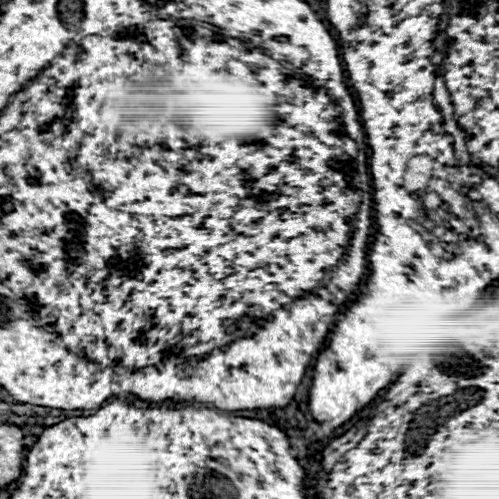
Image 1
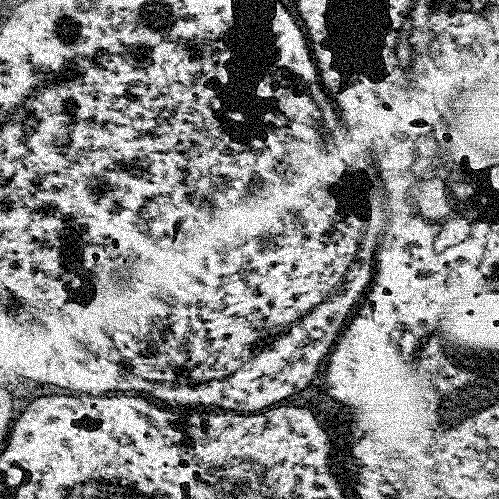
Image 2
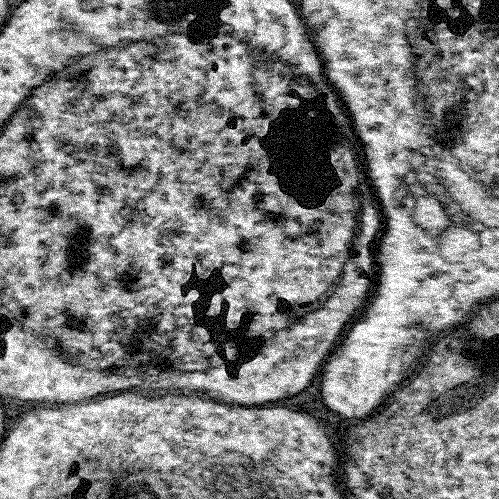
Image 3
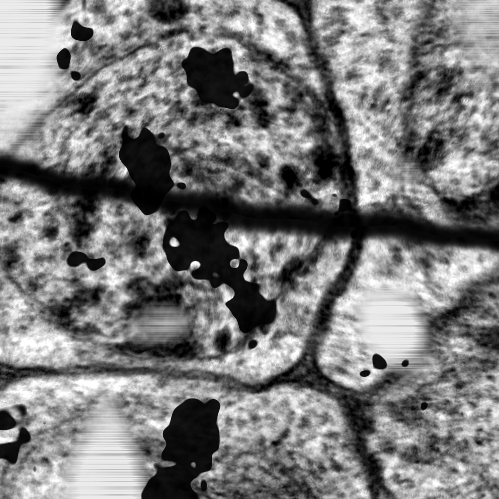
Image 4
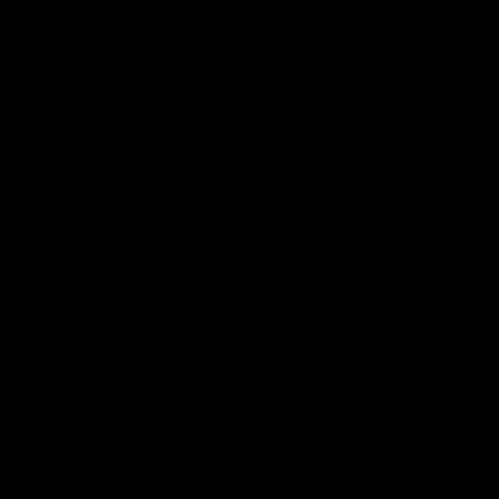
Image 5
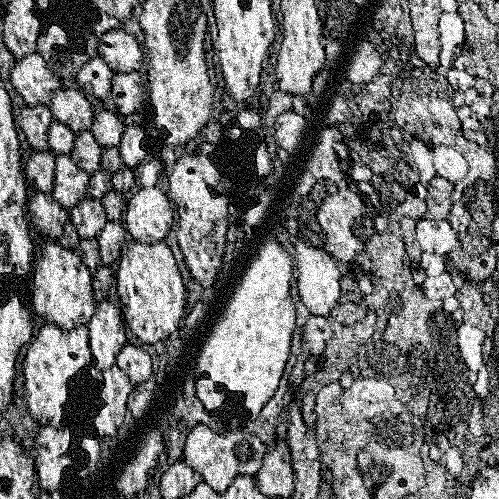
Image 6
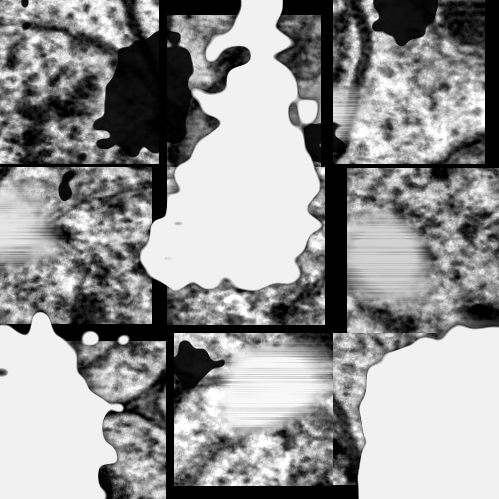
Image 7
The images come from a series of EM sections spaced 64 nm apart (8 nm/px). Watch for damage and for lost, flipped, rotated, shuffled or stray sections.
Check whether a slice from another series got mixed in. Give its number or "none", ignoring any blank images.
6

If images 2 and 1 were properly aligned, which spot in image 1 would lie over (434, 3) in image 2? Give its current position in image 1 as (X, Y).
(459, 3)

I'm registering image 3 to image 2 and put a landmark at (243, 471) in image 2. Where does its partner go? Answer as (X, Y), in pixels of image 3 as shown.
(227, 462)

